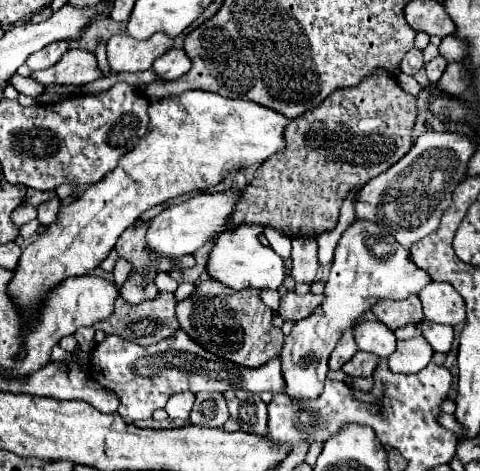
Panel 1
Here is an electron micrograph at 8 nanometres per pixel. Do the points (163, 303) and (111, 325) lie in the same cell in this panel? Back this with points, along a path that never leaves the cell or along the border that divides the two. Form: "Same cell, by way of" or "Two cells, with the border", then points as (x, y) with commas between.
Same cell, by way of (138, 314)

